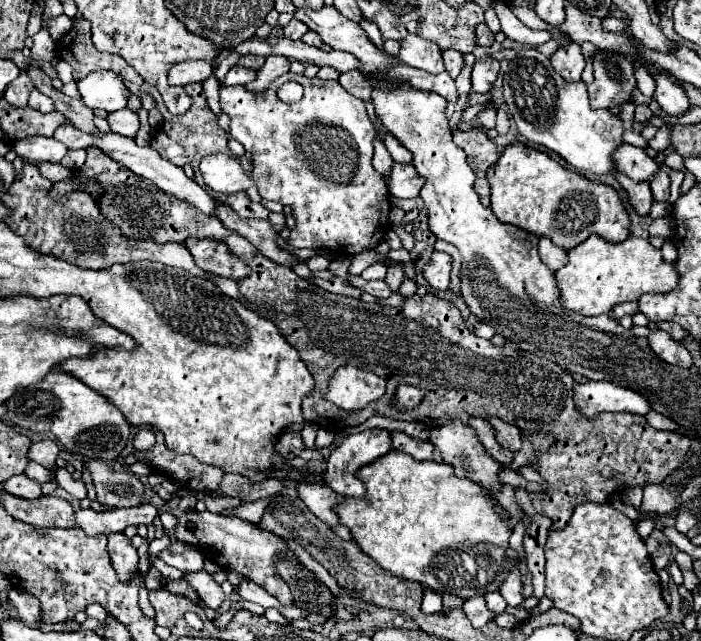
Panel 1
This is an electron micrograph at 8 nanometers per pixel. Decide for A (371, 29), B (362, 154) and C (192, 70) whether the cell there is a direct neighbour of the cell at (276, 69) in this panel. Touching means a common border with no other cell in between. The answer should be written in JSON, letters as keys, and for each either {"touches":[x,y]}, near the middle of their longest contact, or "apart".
{"A":"apart","B":{"touches":[267,88]},"C":"apart"}

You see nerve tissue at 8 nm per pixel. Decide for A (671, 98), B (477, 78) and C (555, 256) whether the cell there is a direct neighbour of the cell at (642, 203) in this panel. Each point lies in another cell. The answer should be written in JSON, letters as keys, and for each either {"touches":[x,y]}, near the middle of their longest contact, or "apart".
{"A":"apart","B":"apart","C":"apart"}

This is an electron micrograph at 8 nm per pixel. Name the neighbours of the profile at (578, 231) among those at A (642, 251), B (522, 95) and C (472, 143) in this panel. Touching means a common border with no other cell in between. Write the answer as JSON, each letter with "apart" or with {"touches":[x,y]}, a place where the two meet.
{"A":{"touches":[598,236]},"B":{"touches":[580,173]},"C":{"touches":[488,181]}}

